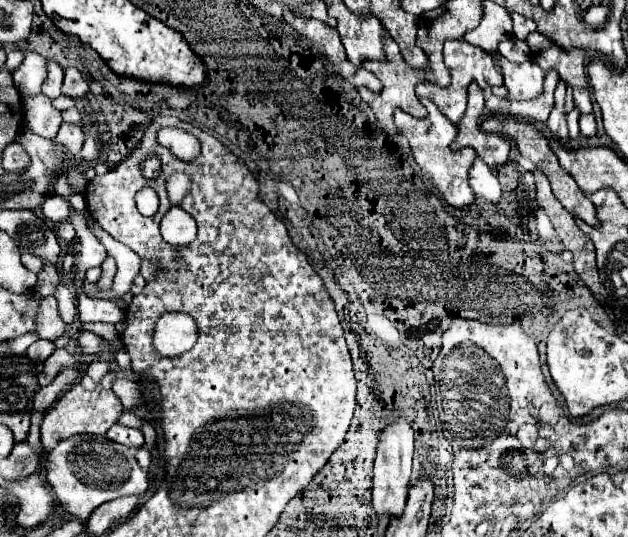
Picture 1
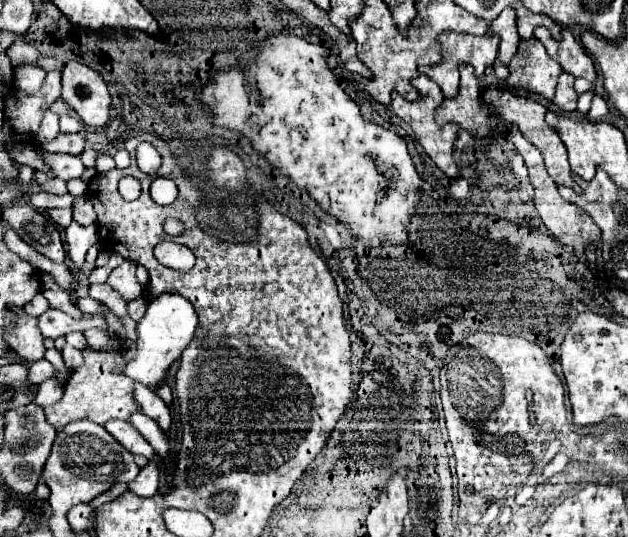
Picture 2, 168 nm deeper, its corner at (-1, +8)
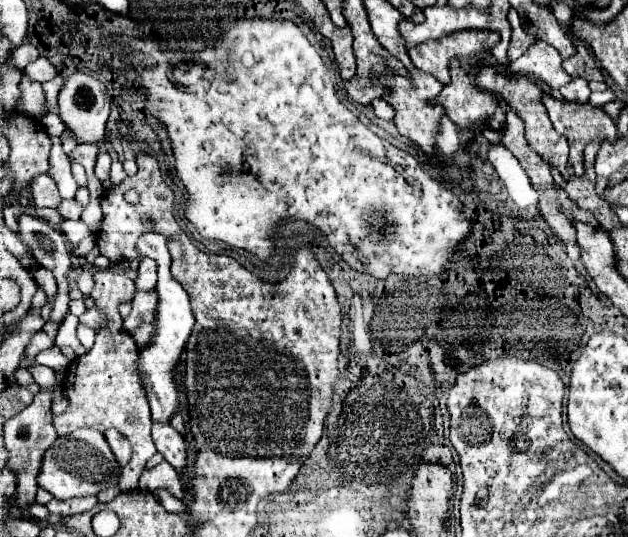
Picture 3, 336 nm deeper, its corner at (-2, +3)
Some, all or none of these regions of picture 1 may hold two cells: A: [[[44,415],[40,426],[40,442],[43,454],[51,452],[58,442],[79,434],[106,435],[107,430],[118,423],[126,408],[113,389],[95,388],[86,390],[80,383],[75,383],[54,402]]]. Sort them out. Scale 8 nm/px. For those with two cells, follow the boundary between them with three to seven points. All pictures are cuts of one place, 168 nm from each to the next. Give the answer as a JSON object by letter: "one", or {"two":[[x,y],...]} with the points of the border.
{"A":"one"}

